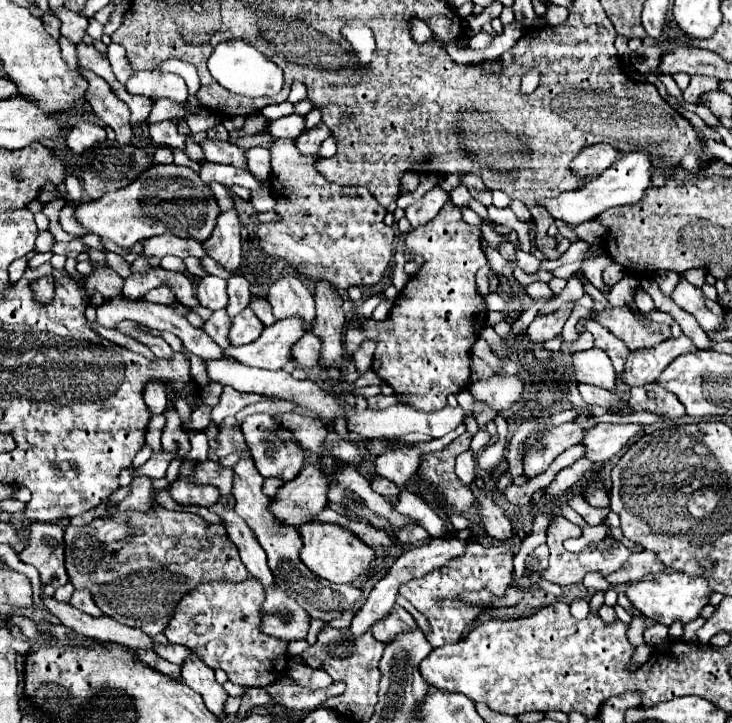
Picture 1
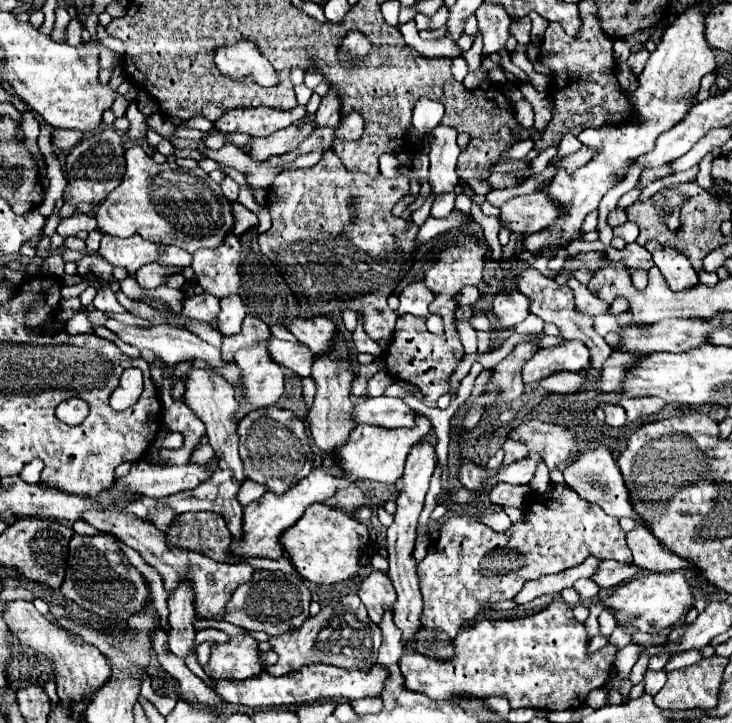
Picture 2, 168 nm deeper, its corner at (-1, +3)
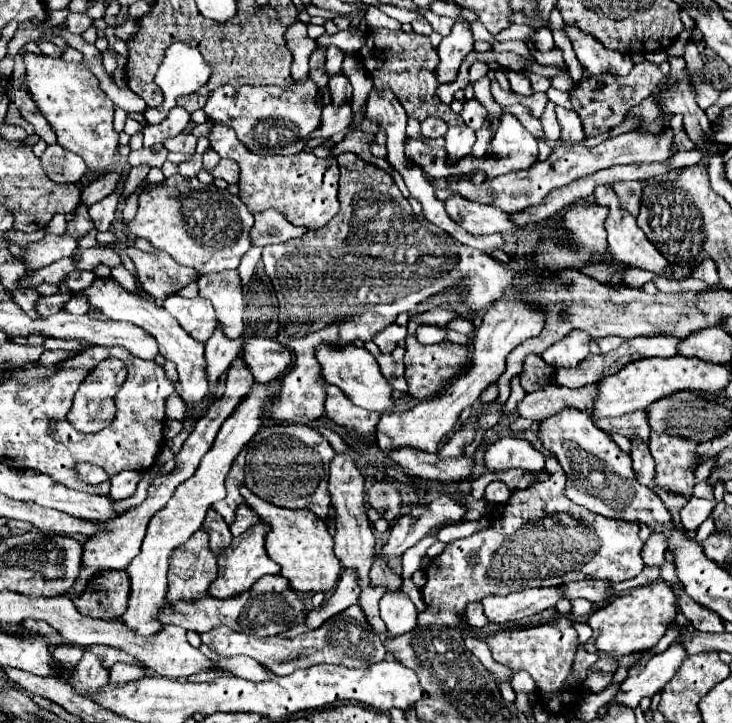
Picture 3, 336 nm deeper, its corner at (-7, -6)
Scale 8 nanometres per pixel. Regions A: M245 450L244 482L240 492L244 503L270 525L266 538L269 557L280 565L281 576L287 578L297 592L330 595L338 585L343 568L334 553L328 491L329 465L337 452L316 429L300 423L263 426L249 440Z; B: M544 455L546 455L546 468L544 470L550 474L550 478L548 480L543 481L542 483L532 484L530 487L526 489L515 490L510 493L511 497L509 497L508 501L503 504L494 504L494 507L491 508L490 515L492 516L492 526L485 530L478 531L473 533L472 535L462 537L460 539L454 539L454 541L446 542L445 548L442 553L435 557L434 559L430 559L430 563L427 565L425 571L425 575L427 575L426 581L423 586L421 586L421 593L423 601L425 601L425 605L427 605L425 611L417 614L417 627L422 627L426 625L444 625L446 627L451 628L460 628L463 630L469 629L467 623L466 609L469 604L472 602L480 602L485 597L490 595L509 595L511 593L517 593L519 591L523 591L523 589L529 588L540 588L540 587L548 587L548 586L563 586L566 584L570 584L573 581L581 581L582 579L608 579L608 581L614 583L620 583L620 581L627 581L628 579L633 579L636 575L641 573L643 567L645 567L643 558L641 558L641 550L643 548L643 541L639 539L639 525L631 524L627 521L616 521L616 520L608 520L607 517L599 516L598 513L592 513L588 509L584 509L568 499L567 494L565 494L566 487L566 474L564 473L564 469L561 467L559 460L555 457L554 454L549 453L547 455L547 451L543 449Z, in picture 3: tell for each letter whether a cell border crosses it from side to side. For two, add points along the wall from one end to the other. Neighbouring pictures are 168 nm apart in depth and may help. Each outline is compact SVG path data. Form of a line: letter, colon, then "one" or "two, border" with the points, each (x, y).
A: two, border (243, 486), (256, 496), (277, 506), (292, 509), (308, 509), (329, 523)
B: one

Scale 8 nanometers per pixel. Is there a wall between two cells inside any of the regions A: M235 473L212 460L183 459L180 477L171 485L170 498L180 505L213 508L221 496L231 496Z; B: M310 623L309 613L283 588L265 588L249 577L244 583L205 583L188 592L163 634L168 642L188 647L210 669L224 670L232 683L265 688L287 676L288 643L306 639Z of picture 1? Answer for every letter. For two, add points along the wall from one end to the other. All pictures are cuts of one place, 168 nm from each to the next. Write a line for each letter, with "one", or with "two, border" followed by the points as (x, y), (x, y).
A: two, border (197, 462), (188, 479), (199, 484), (213, 485), (221, 495)
B: two, border (265, 588), (264, 600), (260, 608), (259, 628), (264, 633), (284, 638), (288, 642)

